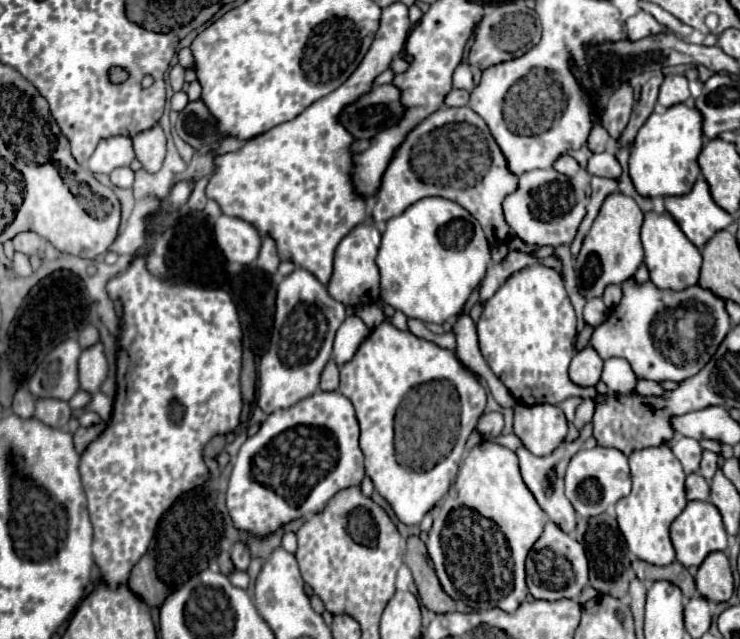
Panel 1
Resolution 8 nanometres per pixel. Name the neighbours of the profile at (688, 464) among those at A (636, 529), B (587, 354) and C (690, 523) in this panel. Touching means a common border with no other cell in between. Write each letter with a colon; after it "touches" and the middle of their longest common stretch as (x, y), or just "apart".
A: touches (677, 459)
B: apart
C: apart

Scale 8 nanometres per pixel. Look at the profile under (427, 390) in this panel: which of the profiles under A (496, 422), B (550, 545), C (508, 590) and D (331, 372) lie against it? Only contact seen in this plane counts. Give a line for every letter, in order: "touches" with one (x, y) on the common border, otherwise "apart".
A: touches (479, 419)
B: apart
C: touches (455, 476)
D: touches (339, 378)

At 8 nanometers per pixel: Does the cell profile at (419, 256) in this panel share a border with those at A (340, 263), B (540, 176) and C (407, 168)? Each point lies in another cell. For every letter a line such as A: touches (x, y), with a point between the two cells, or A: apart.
A: touches (377, 265)
B: apart
C: touches (453, 201)

